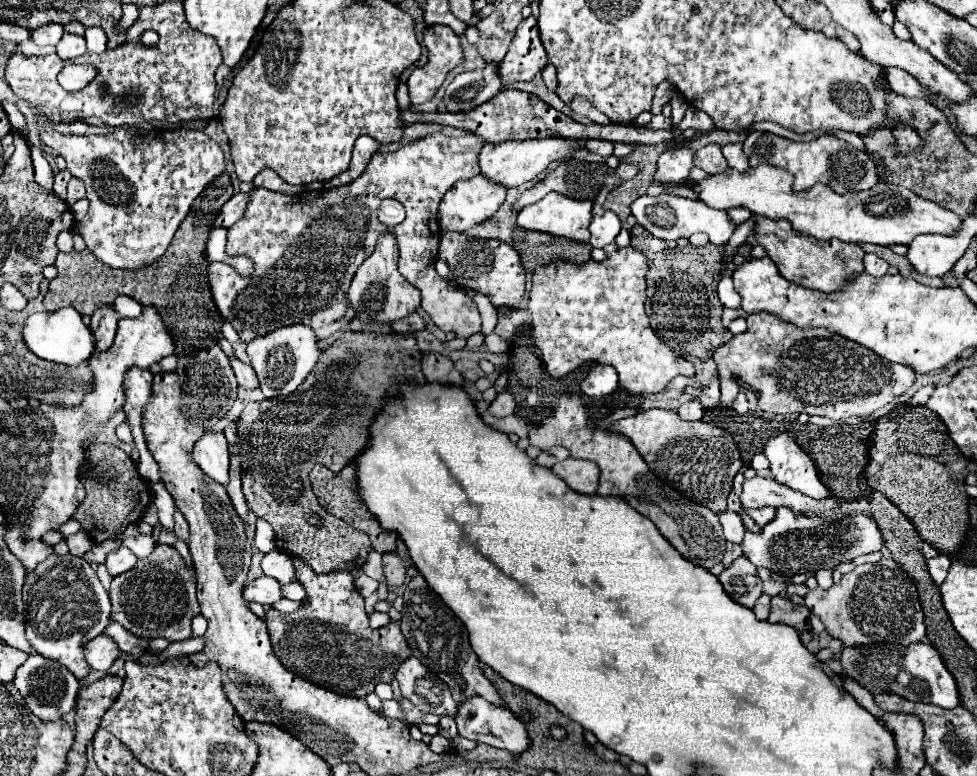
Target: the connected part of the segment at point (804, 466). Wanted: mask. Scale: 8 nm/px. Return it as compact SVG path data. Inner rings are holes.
M783 431L775 439L767 441L765 455L770 462L773 479L813 499L831 497L829 489L821 483L811 457L797 445L791 431Z

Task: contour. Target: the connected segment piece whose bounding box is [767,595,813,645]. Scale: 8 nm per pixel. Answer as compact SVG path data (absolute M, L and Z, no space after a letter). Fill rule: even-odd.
M777 595L771 599L771 615L769 615L769 623L783 623L789 625L793 629L797 629L803 645L807 645L813 637L811 633L811 625L809 625L809 611L805 609L805 605L795 605L789 599Z

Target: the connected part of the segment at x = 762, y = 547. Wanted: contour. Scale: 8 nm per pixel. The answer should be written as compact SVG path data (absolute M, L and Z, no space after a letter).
M779 507L771 523L761 533L745 531L741 543L743 555L755 567L767 567L773 573L791 577L795 573L815 573L817 569L835 569L841 563L851 563L855 557L879 551L883 547L877 523L865 513L849 513L839 521L829 521L821 515L797 515L789 507Z

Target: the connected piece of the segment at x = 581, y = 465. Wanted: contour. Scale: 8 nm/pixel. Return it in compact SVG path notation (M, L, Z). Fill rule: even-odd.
M565 459L553 467L553 471L573 489L579 493L593 495L599 487L599 467L593 461L583 459Z

